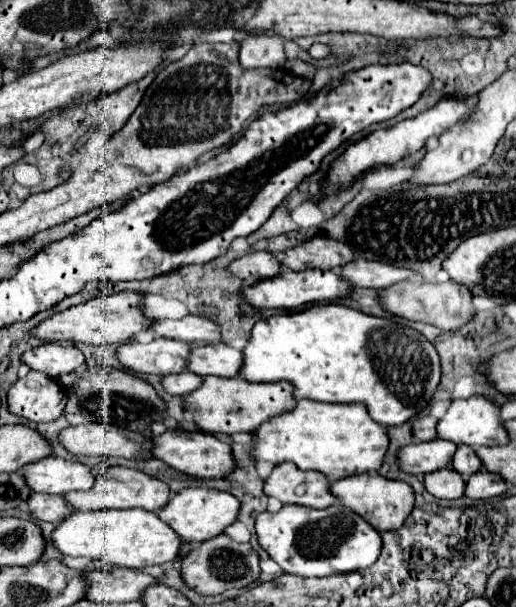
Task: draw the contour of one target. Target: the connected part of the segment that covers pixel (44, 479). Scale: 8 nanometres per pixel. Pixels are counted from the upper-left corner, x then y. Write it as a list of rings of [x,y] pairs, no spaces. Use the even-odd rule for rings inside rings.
[[[45,457],[21,469],[27,487],[35,493],[61,495],[67,491],[87,491],[93,485],[93,473],[79,461]]]

